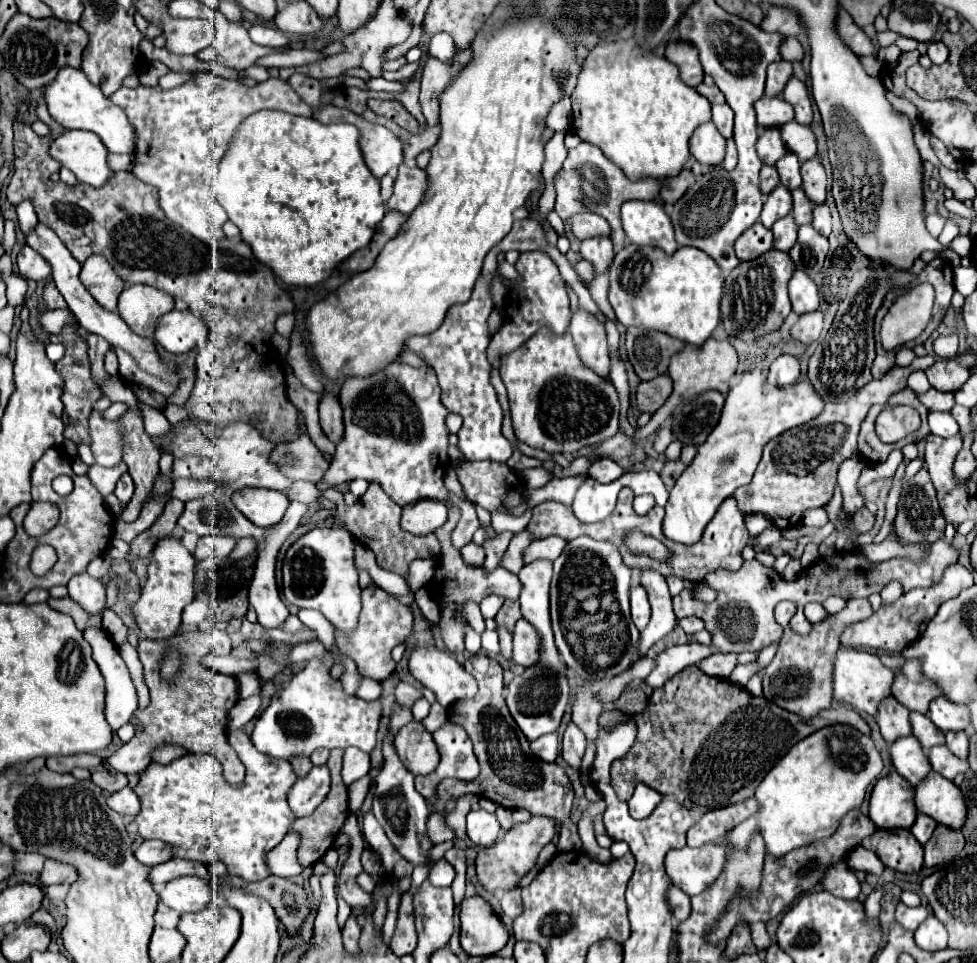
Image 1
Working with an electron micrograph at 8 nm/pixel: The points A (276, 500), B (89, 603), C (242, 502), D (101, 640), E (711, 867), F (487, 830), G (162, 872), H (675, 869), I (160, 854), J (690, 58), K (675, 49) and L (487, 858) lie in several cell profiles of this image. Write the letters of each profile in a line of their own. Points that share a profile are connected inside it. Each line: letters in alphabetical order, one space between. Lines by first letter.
A C
B
D
E H
F
G
I
J K
L

